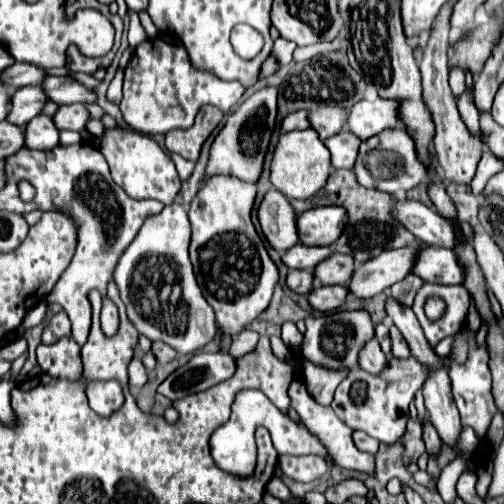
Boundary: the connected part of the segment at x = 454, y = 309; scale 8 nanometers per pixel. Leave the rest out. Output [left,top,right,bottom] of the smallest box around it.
[413,284,469,348]

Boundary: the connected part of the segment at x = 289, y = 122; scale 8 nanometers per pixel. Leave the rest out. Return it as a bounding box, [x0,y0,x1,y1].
[281,110,309,134]

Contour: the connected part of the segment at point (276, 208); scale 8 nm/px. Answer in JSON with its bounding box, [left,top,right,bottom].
[257,188,299,252]

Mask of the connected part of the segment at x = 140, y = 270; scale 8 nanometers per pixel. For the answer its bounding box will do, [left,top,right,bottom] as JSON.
[113,204,217,354]

